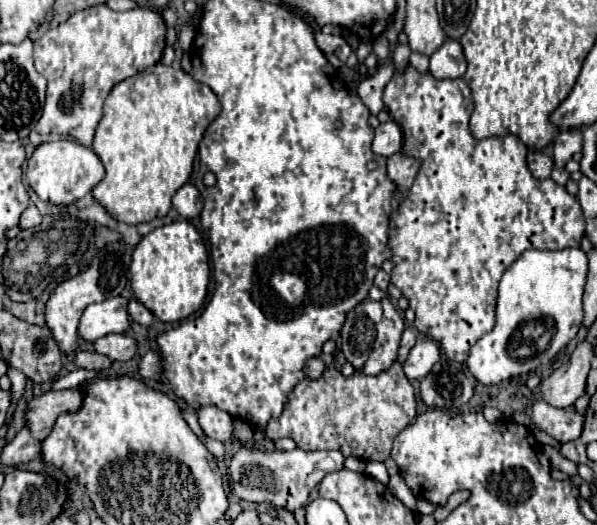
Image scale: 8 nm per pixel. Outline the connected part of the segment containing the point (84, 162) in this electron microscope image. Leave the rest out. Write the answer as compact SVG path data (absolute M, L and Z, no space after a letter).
M55 140L41 144L29 158L29 166L27 166L29 186L37 192L37 196L43 202L57 206L67 206L83 198L103 180L103 176L105 176L105 168L99 156L91 148L85 148L75 140Z

